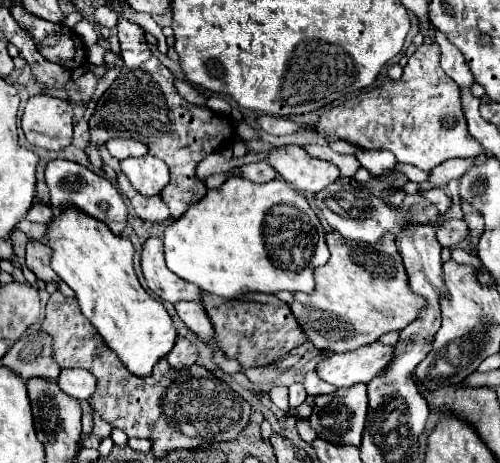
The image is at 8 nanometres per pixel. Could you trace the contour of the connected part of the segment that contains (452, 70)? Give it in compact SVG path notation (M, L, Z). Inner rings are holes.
M436 31L436 43L442 47L442 69L444 73L456 81L460 89L468 89L474 83L472 71L468 69L462 53L444 37L444 33Z

